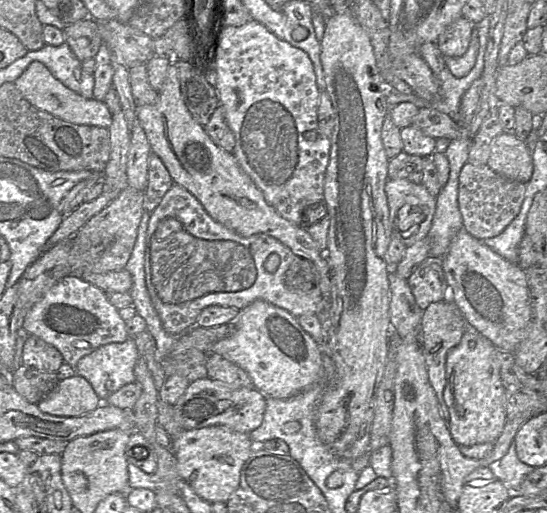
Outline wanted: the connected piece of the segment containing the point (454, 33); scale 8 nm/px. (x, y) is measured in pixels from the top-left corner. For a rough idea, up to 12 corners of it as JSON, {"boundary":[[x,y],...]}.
{"boundary":[[464,16],[436,41],[444,57],[462,56],[474,27]]}

